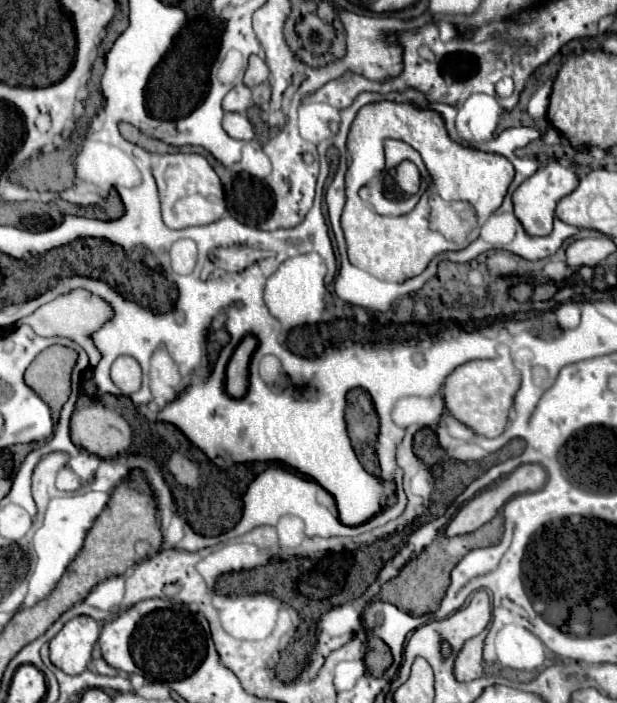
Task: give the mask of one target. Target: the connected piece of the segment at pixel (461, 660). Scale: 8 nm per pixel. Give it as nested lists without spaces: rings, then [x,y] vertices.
[[[487,630],[477,638],[471,638],[455,660],[455,676],[461,682],[469,682],[483,676],[483,644],[487,638]]]

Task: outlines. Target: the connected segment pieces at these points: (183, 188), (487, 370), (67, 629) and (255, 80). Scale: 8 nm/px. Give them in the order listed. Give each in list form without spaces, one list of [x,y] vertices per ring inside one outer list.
[[[163,154],[153,166],[153,178],[159,188],[163,222],[173,230],[215,222],[225,212],[221,180],[201,154]]]
[[[509,354],[493,360],[471,360],[455,368],[445,380],[445,406],[463,424],[473,428],[477,434],[495,438],[501,436],[509,420],[513,398],[521,386],[521,374],[515,368]]]
[[[89,616],[69,620],[61,632],[51,640],[51,662],[65,670],[65,674],[81,674],[91,662],[93,644],[99,638],[99,622]]]
[[[251,56],[251,58],[249,58],[247,72],[245,72],[245,76],[243,76],[243,84],[249,86],[249,88],[253,88],[253,86],[265,82],[267,78],[269,78],[269,68],[267,68],[267,64],[265,64],[259,56]]]

